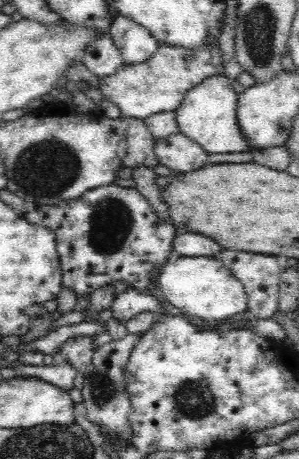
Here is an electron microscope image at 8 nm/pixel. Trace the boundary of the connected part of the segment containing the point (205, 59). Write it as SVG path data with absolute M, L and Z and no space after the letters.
M218 42L203 49L182 49L160 43L158 50L146 62L124 64L114 74L98 77L98 89L105 100L114 104L121 111L121 117L143 120L158 112L176 111L190 87L202 83L203 79L208 78L210 74L223 74L222 54Z

